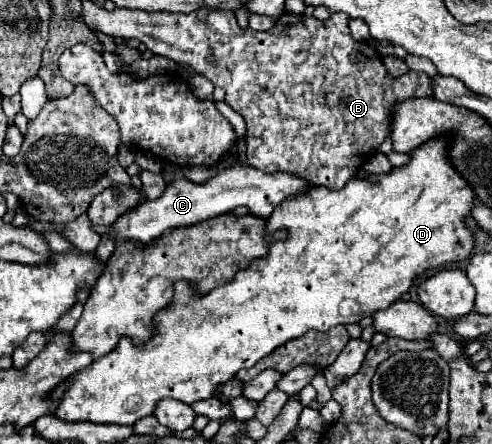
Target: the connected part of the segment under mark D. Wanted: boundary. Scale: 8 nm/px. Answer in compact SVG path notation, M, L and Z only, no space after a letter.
M430 140L430 144L424 144L422 148L418 148L418 152L410 154L408 164L394 166L388 174L376 174L376 176L372 176L372 182L368 178L352 176L346 182L346 188L342 188L338 192L334 192L330 188L314 186L314 188L310 188L310 192L306 192L306 196L292 196L290 200L286 200L286 204L282 204L282 206L278 204L278 208L266 220L266 228L292 228L292 232L288 234L286 240L274 242L270 246L270 252L268 252L266 258L258 258L248 268L238 270L232 280L228 280L226 284L214 288L206 296L194 296L186 282L178 282L176 288L174 288L172 302L166 306L166 310L158 312L158 316L156 316L156 334L142 346L134 346L130 338L122 338L118 342L118 346L106 358L92 362L84 372L78 372L72 380L68 380L68 384L60 384L58 390L52 394L56 400L60 400L60 406L54 412L54 416L58 416L60 420L66 420L66 422L134 424L136 420L140 420L144 416L150 416L154 412L154 408L156 408L156 402L162 400L162 398L174 398L174 400L186 402L186 404L194 404L198 400L208 400L208 398L216 396L218 386L222 386L230 378L234 378L234 374L238 370L252 368L260 358L268 356L274 348L282 346L284 342L294 340L294 338L306 334L308 330L326 332L326 330L330 330L332 326L338 326L338 324L359 323L362 318L370 316L374 310L388 308L392 302L396 302L404 292L408 292L412 288L414 280L420 274L424 274L426 270L442 268L444 264L454 264L454 262L460 262L460 260L468 258L472 254L472 248L474 248L474 232L466 226L466 216L472 214L474 204L476 204L474 190L470 188L470 184L466 184L466 180L462 180L462 176L458 176L458 172L454 172L454 168L450 168L446 140Z

